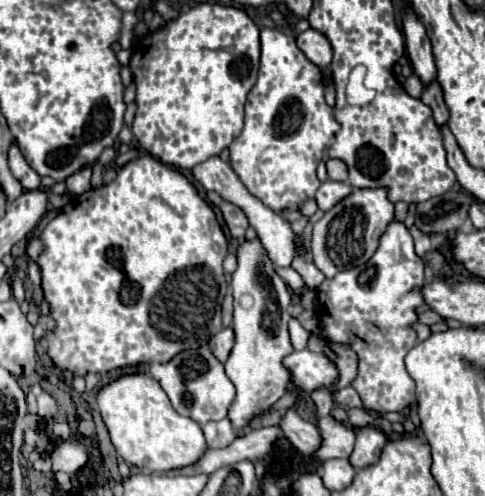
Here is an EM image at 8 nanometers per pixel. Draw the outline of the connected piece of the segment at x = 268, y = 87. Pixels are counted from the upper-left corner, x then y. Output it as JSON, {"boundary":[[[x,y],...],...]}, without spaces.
{"boundary":[[[263,28],[261,30],[259,76],[247,100],[249,100],[249,106],[245,106],[243,132],[229,146],[231,168],[241,178],[245,188],[273,212],[279,214],[283,208],[299,210],[305,198],[315,196],[321,184],[317,180],[315,168],[323,158],[325,146],[333,142],[333,136],[339,130],[337,120],[333,118],[333,108],[325,102],[323,72],[317,66],[313,66],[313,62],[309,62],[305,54],[301,54],[299,46],[295,44],[295,38],[283,34],[277,28]]]}

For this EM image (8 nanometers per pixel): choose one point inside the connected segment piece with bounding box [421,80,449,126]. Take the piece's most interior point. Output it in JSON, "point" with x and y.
{"point":[433,96]}

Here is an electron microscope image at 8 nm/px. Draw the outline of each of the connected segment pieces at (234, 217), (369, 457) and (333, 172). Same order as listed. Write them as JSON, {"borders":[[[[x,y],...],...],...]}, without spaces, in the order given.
{"borders":[[[[223,202],[219,208],[221,208],[223,218],[225,218],[225,222],[231,230],[231,236],[233,238],[243,238],[245,230],[249,228],[249,218],[245,218],[245,212],[239,206],[233,206],[231,202]]],[[[365,426],[357,430],[357,442],[355,442],[355,450],[349,456],[349,462],[355,468],[365,468],[369,464],[375,464],[383,446],[387,444],[385,434],[375,428],[375,426]]],[[[337,158],[327,160],[327,174],[331,180],[339,180],[339,182],[347,182],[347,176],[349,176],[345,162],[341,162]]]]}

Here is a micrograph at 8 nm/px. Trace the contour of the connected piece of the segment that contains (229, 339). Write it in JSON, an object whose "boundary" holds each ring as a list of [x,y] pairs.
{"boundary":[[[223,328],[221,332],[217,332],[211,340],[209,340],[209,348],[213,350],[213,354],[225,362],[231,354],[231,348],[233,348],[233,342],[235,342],[235,334],[231,328]]]}

